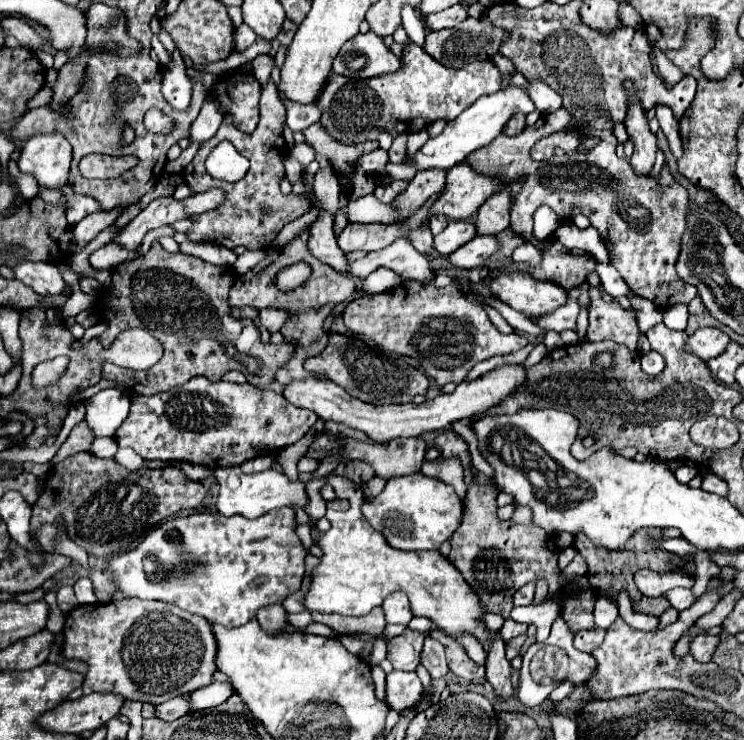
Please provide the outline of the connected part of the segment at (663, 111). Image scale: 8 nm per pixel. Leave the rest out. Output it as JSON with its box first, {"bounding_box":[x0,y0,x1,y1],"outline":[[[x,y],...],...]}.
{"bounding_box":[655,105,682,158],"outline":[[[666,105],[656,106],[655,117],[659,122],[660,129],[666,134],[666,138],[668,138],[672,154],[676,158],[680,158],[680,154],[682,154],[682,140],[680,140],[679,121],[673,115],[672,110]]]}

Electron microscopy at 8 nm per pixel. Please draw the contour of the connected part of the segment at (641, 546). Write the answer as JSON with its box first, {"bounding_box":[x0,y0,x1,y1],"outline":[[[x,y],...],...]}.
{"bounding_box":[574,528,682,600],"outline":[[[644,528],[644,530],[636,530],[632,534],[632,538],[622,546],[622,550],[610,550],[606,546],[594,546],[590,542],[590,538],[586,538],[584,534],[578,534],[574,540],[574,546],[578,548],[578,552],[586,558],[588,562],[588,580],[592,584],[592,588],[596,590],[596,594],[604,594],[612,600],[616,600],[616,594],[620,588],[626,588],[630,592],[630,598],[638,598],[638,590],[634,586],[634,572],[640,568],[650,568],[650,570],[682,570],[682,558],[664,550],[654,550],[648,544],[648,538],[680,538],[680,532],[676,528]]]}

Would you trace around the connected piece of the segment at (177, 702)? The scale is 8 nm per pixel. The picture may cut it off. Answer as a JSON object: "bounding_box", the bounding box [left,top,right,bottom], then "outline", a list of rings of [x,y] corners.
{"bounding_box":[154,696,188,722],"outline":[[[176,696],[154,708],[154,716],[160,720],[166,720],[166,722],[172,722],[184,714],[188,714],[188,698],[186,696]]]}

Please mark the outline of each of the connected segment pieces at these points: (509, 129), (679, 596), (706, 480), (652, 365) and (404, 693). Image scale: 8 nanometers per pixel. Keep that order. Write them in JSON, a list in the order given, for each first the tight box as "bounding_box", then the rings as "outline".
[{"bounding_box":[504,112,524,136],"outline":[[[516,112],[508,122],[506,122],[506,126],[504,126],[504,134],[506,136],[516,136],[516,134],[520,134],[522,130],[524,130],[524,114],[522,112]]]},{"bounding_box":[664,588,690,612],"outline":[[[672,588],[664,594],[664,598],[670,602],[672,608],[676,608],[678,612],[690,608],[690,590],[686,588]]]},{"bounding_box":[700,474,728,496],"outline":[[[706,474],[706,476],[702,478],[702,486],[700,486],[700,488],[702,488],[702,490],[708,490],[708,492],[712,492],[712,494],[720,494],[720,496],[726,496],[726,492],[728,492],[726,482],[720,480],[720,478],[716,478],[714,474]]]},{"bounding_box":[640,350,664,374],"outline":[[[654,350],[644,352],[644,354],[640,356],[640,362],[642,362],[642,370],[644,370],[646,374],[660,374],[660,372],[664,370],[664,360],[662,360],[662,356],[660,356],[658,352],[654,352]]]},{"bounding_box":[386,670,422,712],"outline":[[[392,670],[386,676],[386,698],[396,712],[402,712],[408,706],[412,706],[420,698],[420,694],[422,694],[422,682],[414,672]]]}]

